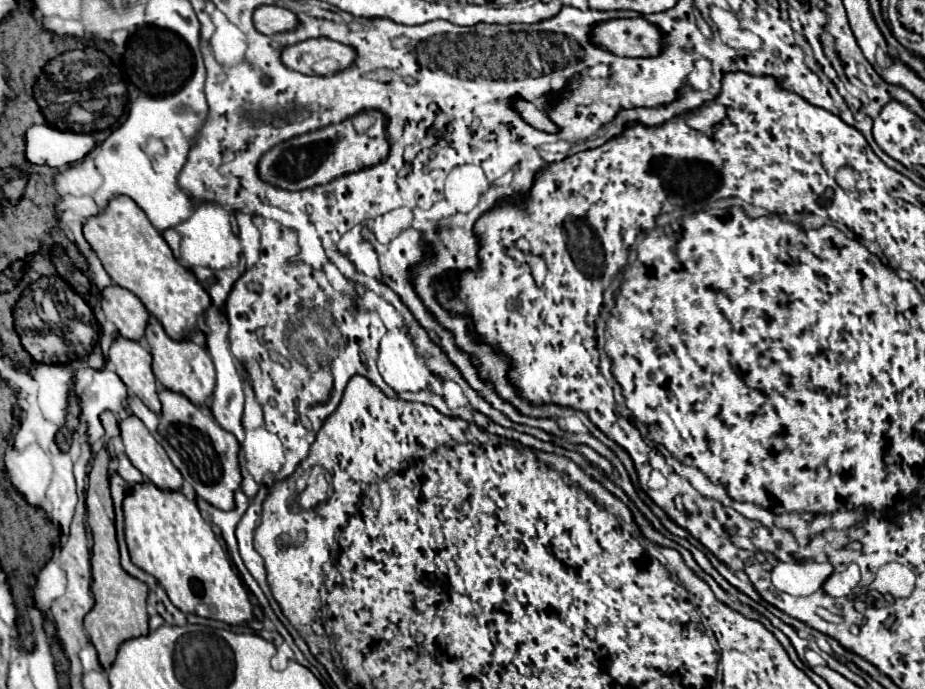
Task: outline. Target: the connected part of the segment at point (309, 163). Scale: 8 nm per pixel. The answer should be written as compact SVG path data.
M370 113L374 115L374 123L366 133L356 133L352 127L352 119L346 119L338 125L328 125L326 129L318 129L300 137L292 137L276 147L272 147L268 153L262 155L262 159L258 161L258 177L262 181L266 181L268 185L274 185L278 189L288 189L288 191L302 191L314 185L324 185L330 183L332 179L346 175L346 173L354 173L358 169L364 169L368 165L376 165L380 163L386 155L388 155L388 141L386 141L386 133L384 133L384 117L380 117L378 113Z

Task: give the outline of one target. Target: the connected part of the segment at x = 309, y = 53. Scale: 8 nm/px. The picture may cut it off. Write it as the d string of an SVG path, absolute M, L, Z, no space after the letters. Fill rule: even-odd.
M318 37L284 47L280 59L288 69L304 75L334 75L352 65L356 53L348 45Z

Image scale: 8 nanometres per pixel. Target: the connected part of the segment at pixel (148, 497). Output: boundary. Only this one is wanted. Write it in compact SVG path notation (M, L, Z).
M144 481L126 491L122 509L124 535L132 563L156 577L178 609L228 625L252 619L248 591L218 543L212 525L200 515L194 501L186 499L182 491L166 491Z

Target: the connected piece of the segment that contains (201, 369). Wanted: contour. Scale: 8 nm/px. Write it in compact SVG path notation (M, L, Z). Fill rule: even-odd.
M150 317L146 325L144 339L150 347L152 355L152 371L156 375L156 381L164 385L166 389L176 389L176 393L184 393L192 403L206 403L208 397L212 397L212 389L216 385L216 371L212 365L212 359L208 357L208 351L196 343L192 343L188 337L174 341L164 333L164 327Z

